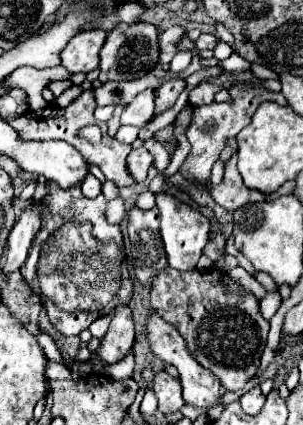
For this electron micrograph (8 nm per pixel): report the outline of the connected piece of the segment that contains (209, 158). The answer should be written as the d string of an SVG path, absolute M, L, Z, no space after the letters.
M230 88L230 102L222 102L222 104L208 104L208 106L198 106L192 114L192 122L190 122L190 128L186 132L188 136L188 142L192 144L192 150L188 154L188 158L184 160L184 164L180 166L180 172L186 180L198 184L198 186L204 186L210 182L210 168L212 164L216 162L216 158L220 156L222 148L224 148L224 142L230 138L230 136L236 136L250 120L252 120L252 114L256 112L256 108L270 100L270 102L276 102L280 106L286 106L286 100L282 98L282 94L274 94L274 92L268 92L268 90L260 90L260 88L252 88L252 90L236 90L236 88Z

